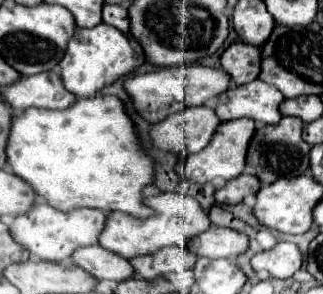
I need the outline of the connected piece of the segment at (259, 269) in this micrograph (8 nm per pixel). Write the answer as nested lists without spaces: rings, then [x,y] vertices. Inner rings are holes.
[[[279,242],[267,252],[259,252],[251,258],[251,266],[261,276],[291,278],[303,264],[299,248],[291,242]]]

